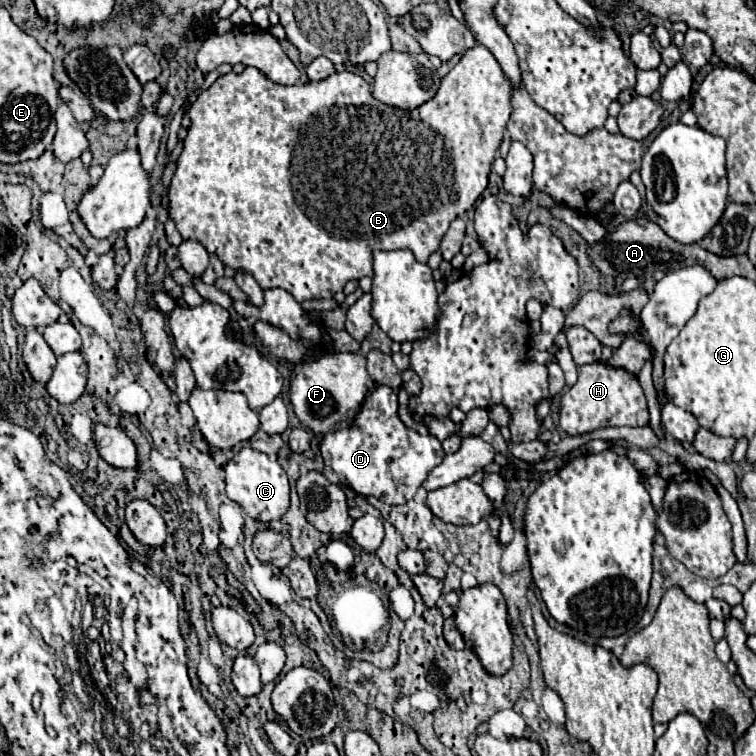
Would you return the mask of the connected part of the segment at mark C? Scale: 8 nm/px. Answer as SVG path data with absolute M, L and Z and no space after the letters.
M243 446L243 448L239 448L235 452L235 456L223 468L225 468L225 474L227 474L227 478L225 478L227 496L233 502L237 502L251 518L255 518L259 522L271 522L271 520L281 518L287 512L287 508L289 508L289 478L287 478L287 472L279 466L277 460L271 460L267 454L257 452L257 450L249 448L249 446Z

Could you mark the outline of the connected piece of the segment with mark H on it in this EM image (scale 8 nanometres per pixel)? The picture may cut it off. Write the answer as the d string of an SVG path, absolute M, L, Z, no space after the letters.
M601 362L579 366L579 380L561 398L561 430L567 434L587 434L607 426L647 426L649 412L645 394L637 378L625 370L609 368Z

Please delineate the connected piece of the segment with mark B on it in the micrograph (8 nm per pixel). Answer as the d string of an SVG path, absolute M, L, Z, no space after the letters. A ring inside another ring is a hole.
M475 44L473 48L469 48L461 56L461 60L455 64L455 68L441 80L437 94L415 110L401 110L375 100L371 96L371 86L359 74L353 74L353 72L335 72L321 82L307 82L307 84L295 84L295 86L273 84L255 68L245 68L241 74L233 74L233 72L223 74L217 78L217 82L209 90L205 90L197 98L197 102L189 112L191 128L187 138L183 140L183 152L177 160L177 170L169 184L169 216L175 220L185 240L195 238L207 248L207 252L215 252L225 266L253 274L263 290L273 286L283 288L289 294L293 294L297 302L303 302L309 298L331 298L335 292L343 290L345 282L353 278L359 280L363 276L373 276L371 254L375 248L379 250L409 248L419 262L427 262L429 254L433 254L439 248L439 242L447 232L449 224L457 216L463 216L467 210L471 210L475 200L487 188L487 176L497 156L497 150L503 140L503 132L511 114L509 100L511 100L511 84L501 72L501 66L497 64L495 56L481 44ZM399 152L401 152L401 160L405 160L405 166L399 166Z

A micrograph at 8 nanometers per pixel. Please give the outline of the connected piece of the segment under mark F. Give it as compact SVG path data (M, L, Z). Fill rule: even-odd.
M323 350L321 358L315 362L303 362L295 366L295 378L291 378L291 402L297 418L311 428L319 438L341 426L347 426L367 392L375 388L363 354L331 354Z

